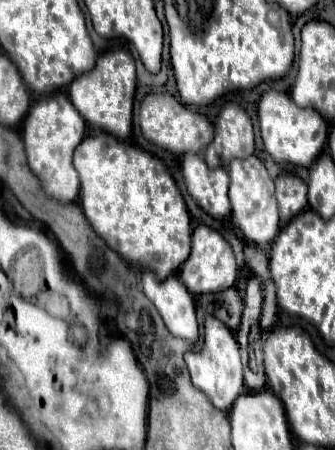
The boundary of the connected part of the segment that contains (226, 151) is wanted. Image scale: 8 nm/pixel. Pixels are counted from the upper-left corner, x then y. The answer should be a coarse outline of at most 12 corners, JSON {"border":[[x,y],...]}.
{"border":[[225,103],[215,139],[205,149],[209,167],[255,151],[251,117]]}

